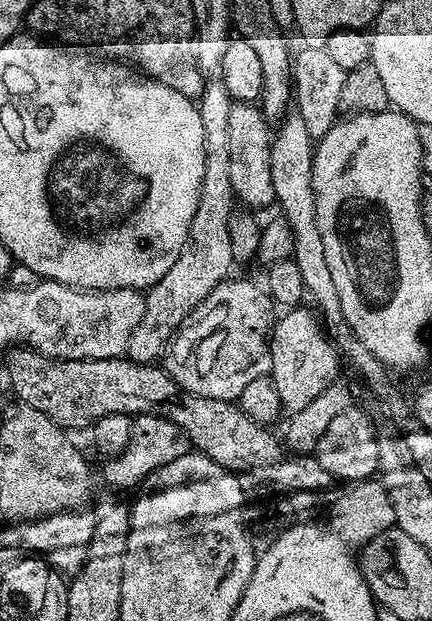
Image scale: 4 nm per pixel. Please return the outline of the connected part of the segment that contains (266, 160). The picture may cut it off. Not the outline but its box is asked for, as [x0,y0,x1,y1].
[228,102,275,208]

